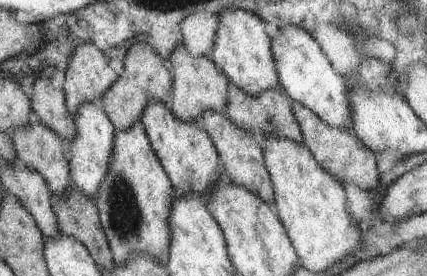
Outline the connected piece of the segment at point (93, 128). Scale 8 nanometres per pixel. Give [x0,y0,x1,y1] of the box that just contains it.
[63,102,115,200]

